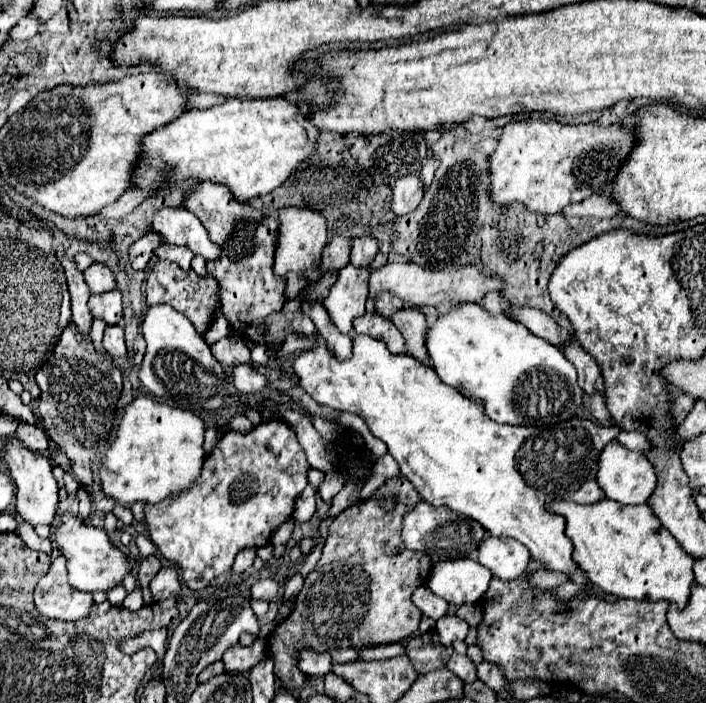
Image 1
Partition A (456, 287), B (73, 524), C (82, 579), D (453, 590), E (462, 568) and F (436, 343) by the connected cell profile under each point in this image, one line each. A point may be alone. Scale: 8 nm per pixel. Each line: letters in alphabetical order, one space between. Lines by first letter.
A
B C
D E
F

